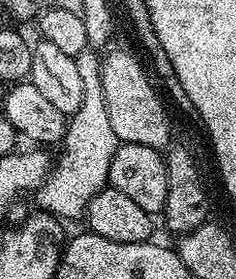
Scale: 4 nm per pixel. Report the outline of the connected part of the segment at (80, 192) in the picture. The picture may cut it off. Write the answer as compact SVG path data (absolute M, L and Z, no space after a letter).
M89 47L76 57L78 76L82 79L82 107L71 114L68 130L59 146L60 158L55 158L48 178L35 190L34 198L41 210L47 211L57 219L63 217L85 216L90 199L98 195L108 185L108 176L118 144L114 127L110 127L110 115L106 115L106 99L102 91L100 74L101 54Z

